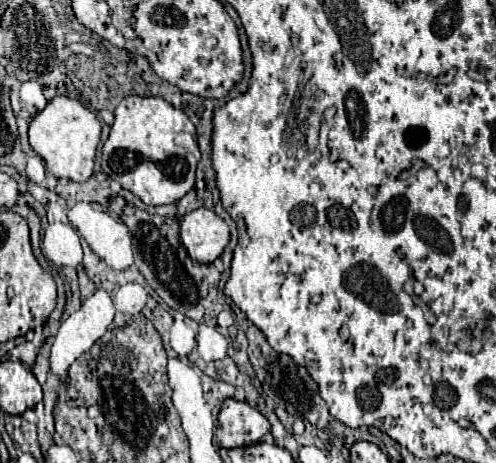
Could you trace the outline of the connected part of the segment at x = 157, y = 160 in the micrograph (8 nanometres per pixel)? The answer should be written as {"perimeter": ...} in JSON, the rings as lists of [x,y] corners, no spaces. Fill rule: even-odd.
{"perimeter":[[[126,96],[114,110],[114,124],[110,136],[102,146],[102,170],[122,184],[124,190],[130,190],[148,206],[172,204],[184,198],[194,186],[194,172],[200,160],[200,150],[196,142],[196,126],[186,116],[186,112],[174,108],[164,98],[158,96]]]}

